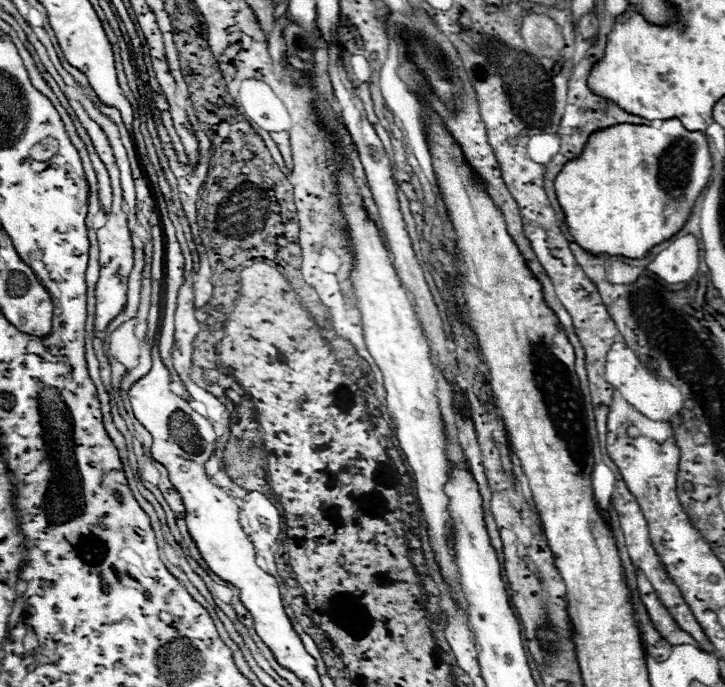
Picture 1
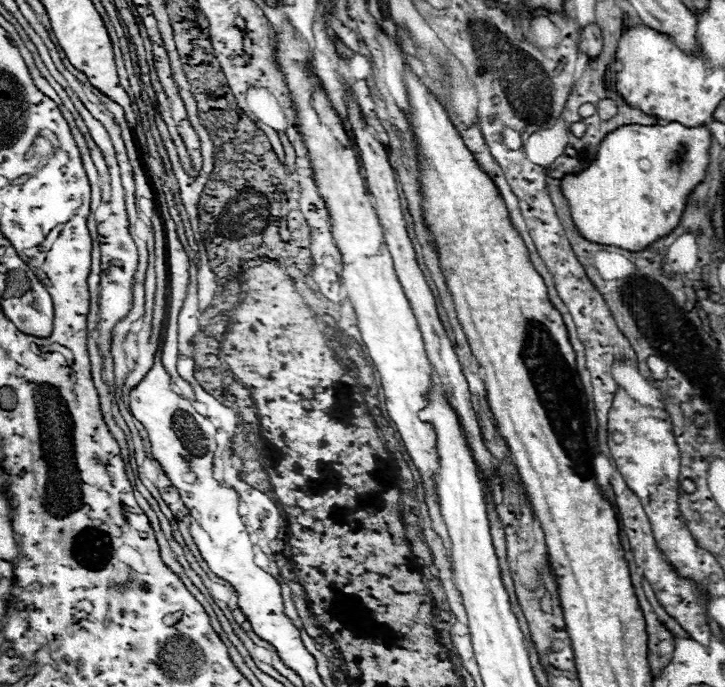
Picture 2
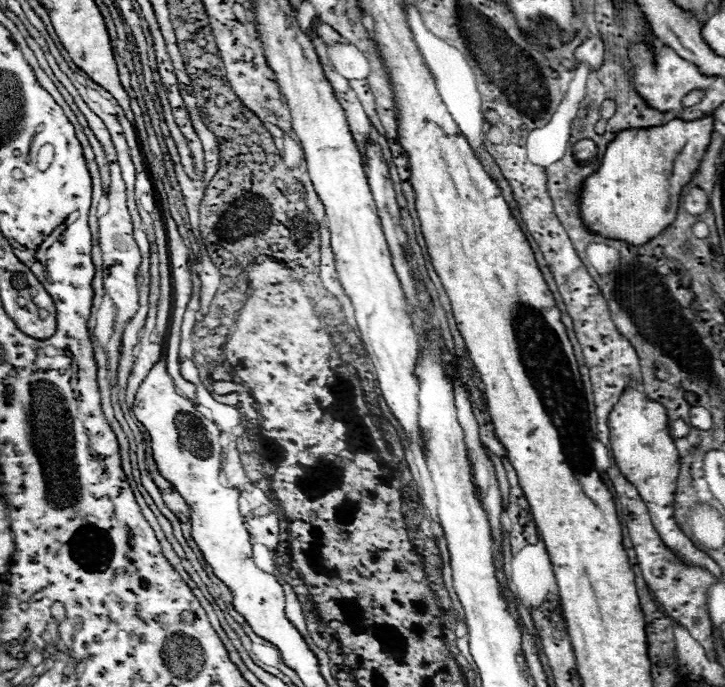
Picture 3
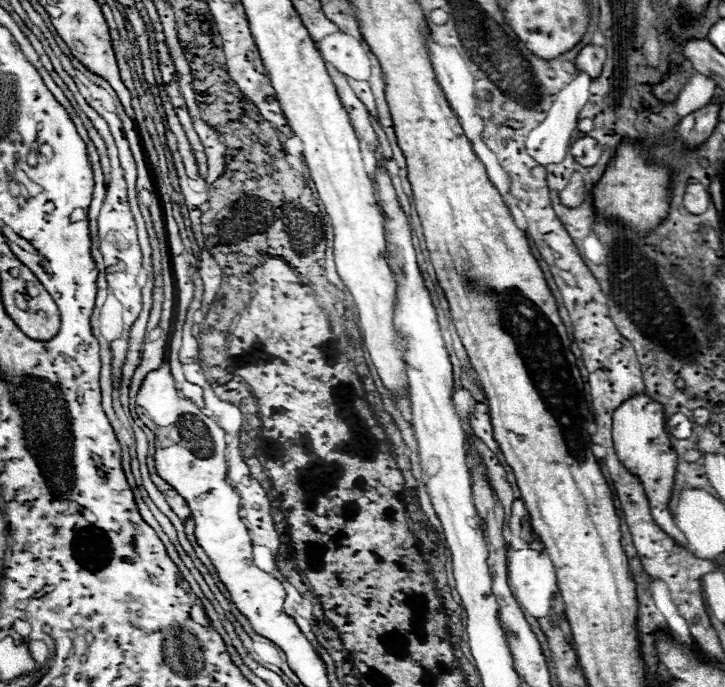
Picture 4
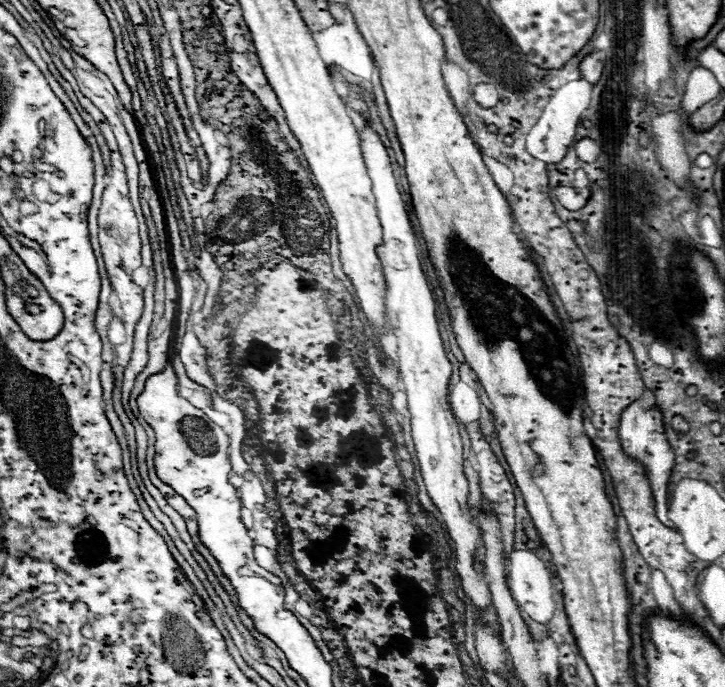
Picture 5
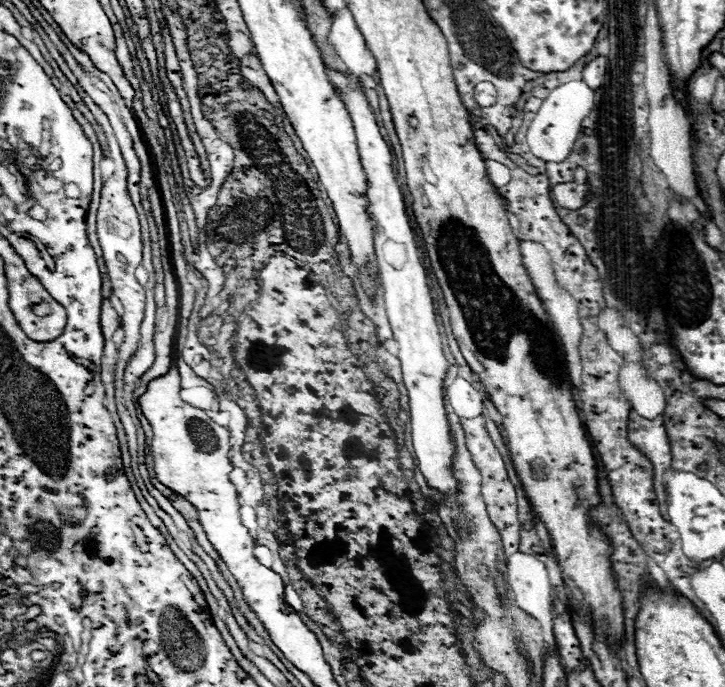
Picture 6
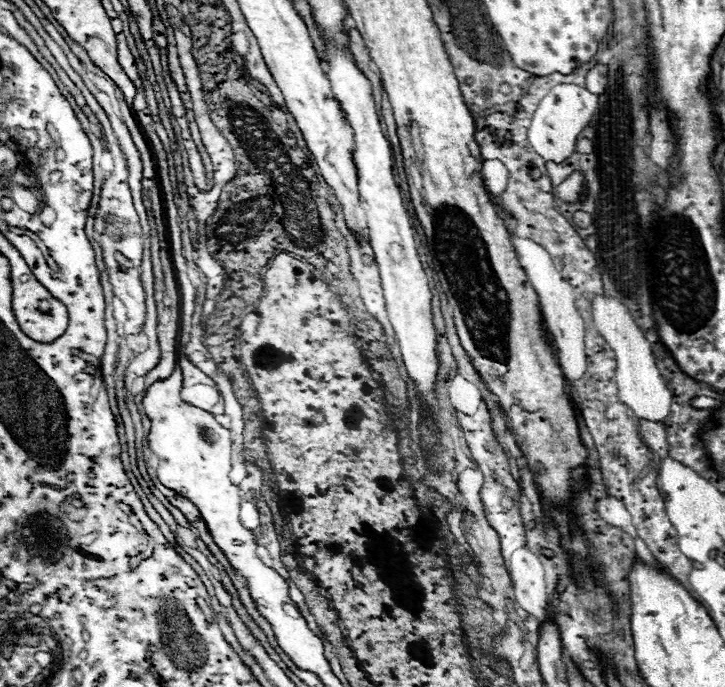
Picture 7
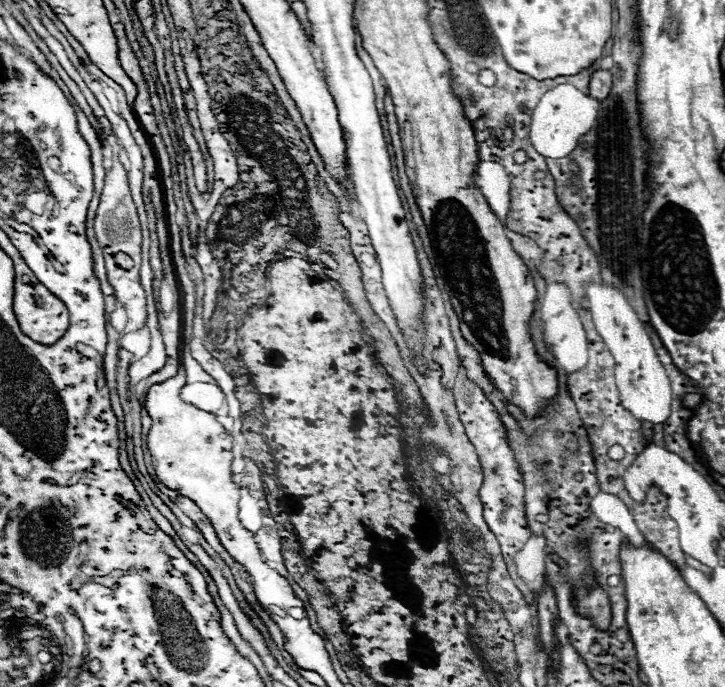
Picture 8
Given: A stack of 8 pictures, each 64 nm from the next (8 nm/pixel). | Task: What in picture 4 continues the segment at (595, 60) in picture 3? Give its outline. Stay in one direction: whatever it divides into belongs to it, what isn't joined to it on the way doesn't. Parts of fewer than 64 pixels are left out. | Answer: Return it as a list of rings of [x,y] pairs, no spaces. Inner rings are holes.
[[[590,44],[590,46],[582,48],[582,52],[578,54],[578,58],[576,58],[574,64],[576,64],[576,68],[580,72],[586,72],[594,80],[596,76],[600,76],[604,60],[606,60],[606,50],[600,48],[600,46],[592,46]]]

